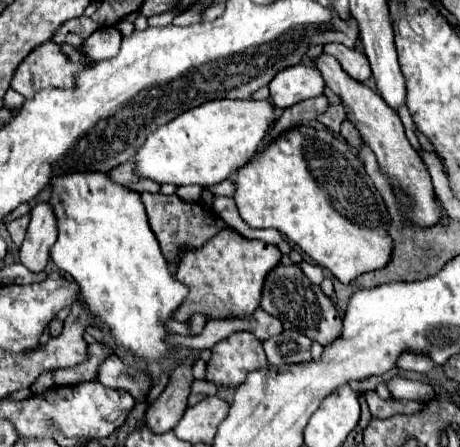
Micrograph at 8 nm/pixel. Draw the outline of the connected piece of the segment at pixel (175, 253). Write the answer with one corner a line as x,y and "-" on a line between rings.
142,192
142,202
146,206
152,232
156,234
156,238
160,242
160,250
170,264
178,264
184,250
200,248
204,242
208,242
212,236
216,236
226,226
224,220
216,218
216,214
212,210
208,210
196,202
184,202
176,194
164,196
160,192
156,192
156,194

